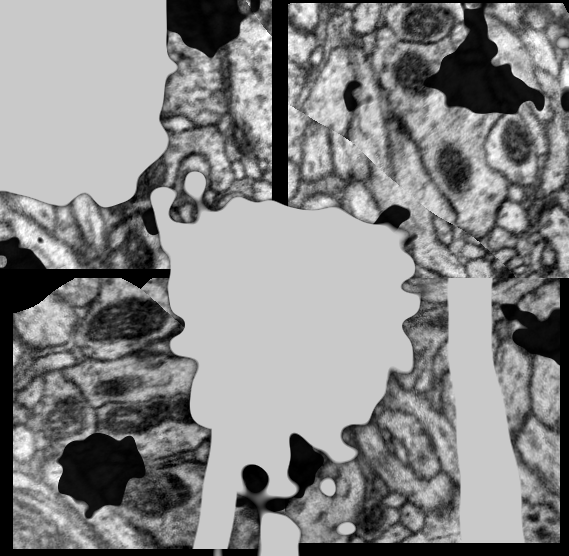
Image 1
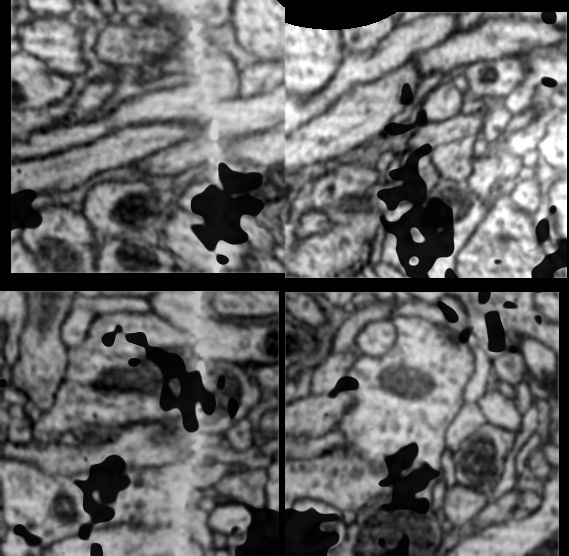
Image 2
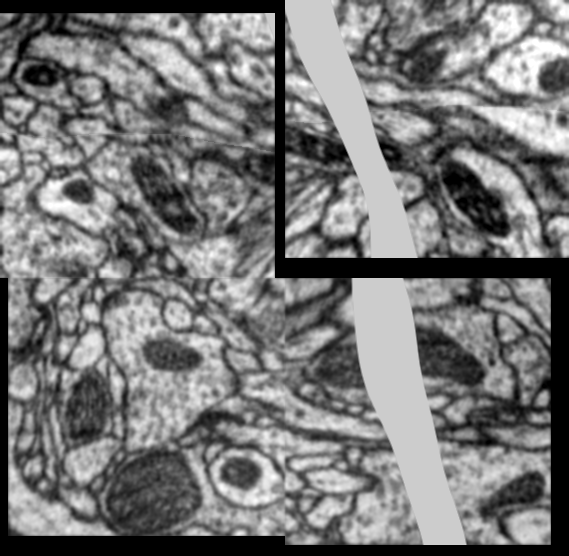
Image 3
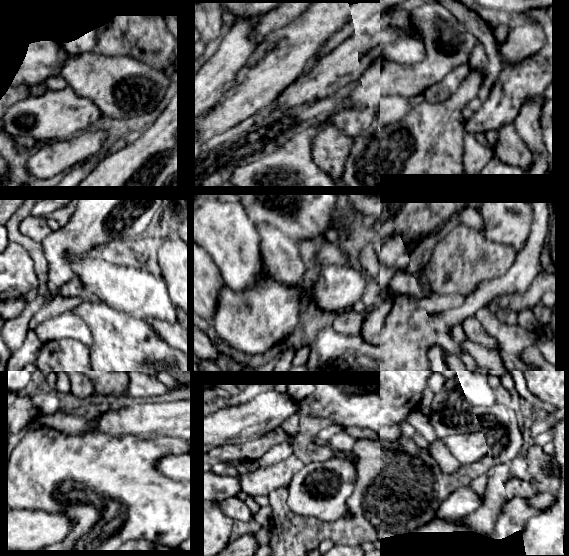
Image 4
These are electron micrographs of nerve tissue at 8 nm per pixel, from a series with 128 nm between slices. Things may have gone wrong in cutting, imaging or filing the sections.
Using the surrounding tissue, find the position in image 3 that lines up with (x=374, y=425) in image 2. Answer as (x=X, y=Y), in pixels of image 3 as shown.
(x=179, y=390)

